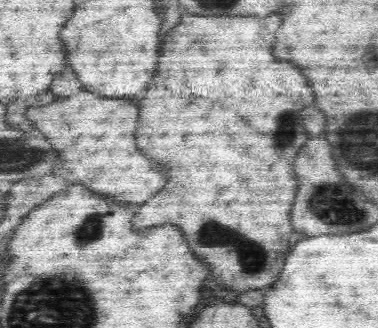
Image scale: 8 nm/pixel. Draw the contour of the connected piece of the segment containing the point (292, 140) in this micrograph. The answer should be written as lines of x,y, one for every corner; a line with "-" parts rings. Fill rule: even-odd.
184,16
178,26
174,26
166,36
164,44
158,56
158,68
156,76
150,80
150,88
146,90
148,94
140,102
140,116
138,116
138,130
136,130
136,148
142,152
150,162
162,164
162,174
166,176
166,186
156,192
150,200
146,200
136,216
132,218
132,230
150,230
158,226
176,226
182,234
184,240
194,254
196,260
208,266
210,274
216,278
216,282
230,292
241,294
246,290
256,290
268,287
272,282
276,282
277,275
280,274
280,266
284,262
284,256
290,247
290,236
295,232
295,227
291,223
291,210
294,196
296,196
296,176
294,176
294,158
296,150
304,144
304,138
308,134
304,132
304,126
300,122
300,110
308,104
312,104
312,92
308,90
304,76
300,74
298,68
286,62
278,62
272,58
272,36
280,28
280,18
196,18
196,16
-
246,166
248,166
248,182
240,180
240,174
246,176

